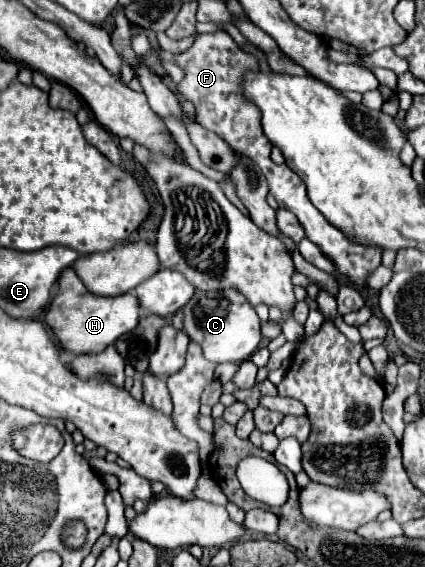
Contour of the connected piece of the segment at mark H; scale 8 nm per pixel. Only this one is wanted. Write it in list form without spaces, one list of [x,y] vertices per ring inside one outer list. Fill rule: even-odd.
[[[66,268],[58,280],[58,294],[52,298],[52,304],[46,312],[46,322],[60,340],[62,348],[72,354],[84,352],[102,352],[106,346],[114,344],[126,332],[132,332],[140,322],[140,302],[134,292],[126,292],[120,296],[96,296],[92,294],[74,268]]]

